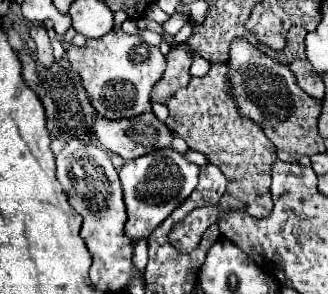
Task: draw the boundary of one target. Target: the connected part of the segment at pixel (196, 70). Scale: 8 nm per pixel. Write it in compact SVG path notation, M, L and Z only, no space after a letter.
M194 57L194 63L192 63L192 67L190 67L190 75L192 75L192 77L204 77L204 75L208 73L208 69L210 69L210 63L208 63L206 59Z

